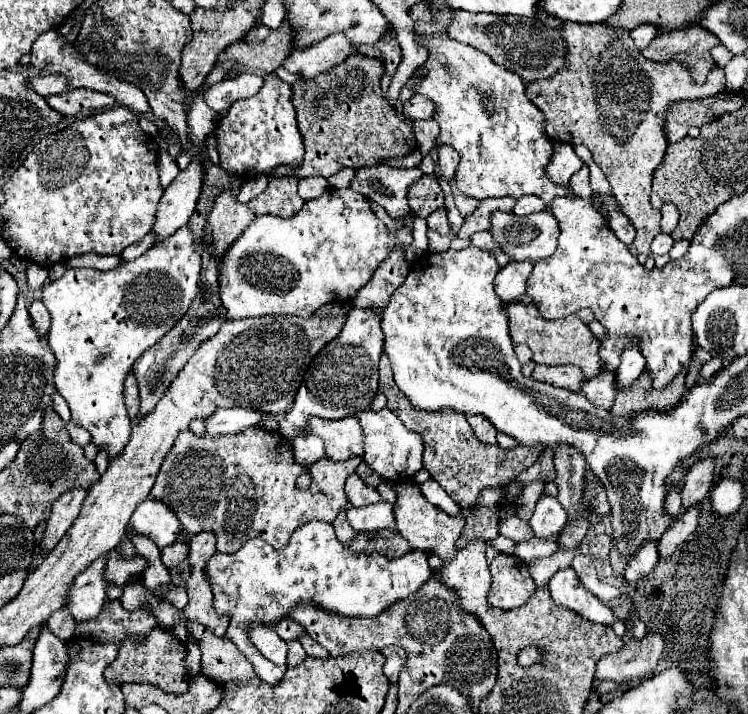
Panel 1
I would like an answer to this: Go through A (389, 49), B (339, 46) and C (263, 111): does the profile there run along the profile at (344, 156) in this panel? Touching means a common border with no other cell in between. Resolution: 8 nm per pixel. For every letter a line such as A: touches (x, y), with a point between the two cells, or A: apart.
A: touches (381, 64)
B: touches (328, 69)
C: touches (300, 135)

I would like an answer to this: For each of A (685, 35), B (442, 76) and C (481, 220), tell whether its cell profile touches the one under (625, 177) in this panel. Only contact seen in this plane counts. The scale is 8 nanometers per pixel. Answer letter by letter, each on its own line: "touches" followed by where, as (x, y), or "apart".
A: touches (680, 61)
B: touches (540, 111)
C: apart

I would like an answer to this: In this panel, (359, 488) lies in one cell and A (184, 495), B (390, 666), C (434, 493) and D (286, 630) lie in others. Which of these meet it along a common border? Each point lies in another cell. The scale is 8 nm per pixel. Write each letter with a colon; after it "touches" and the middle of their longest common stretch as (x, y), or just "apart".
A: touches (344, 486)
B: apart
C: apart
D: apart

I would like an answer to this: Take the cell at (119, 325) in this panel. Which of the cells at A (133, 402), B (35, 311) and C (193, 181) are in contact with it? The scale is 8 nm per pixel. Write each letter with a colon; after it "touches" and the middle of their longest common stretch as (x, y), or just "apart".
A: touches (123, 397)
B: touches (50, 316)
C: touches (171, 234)

